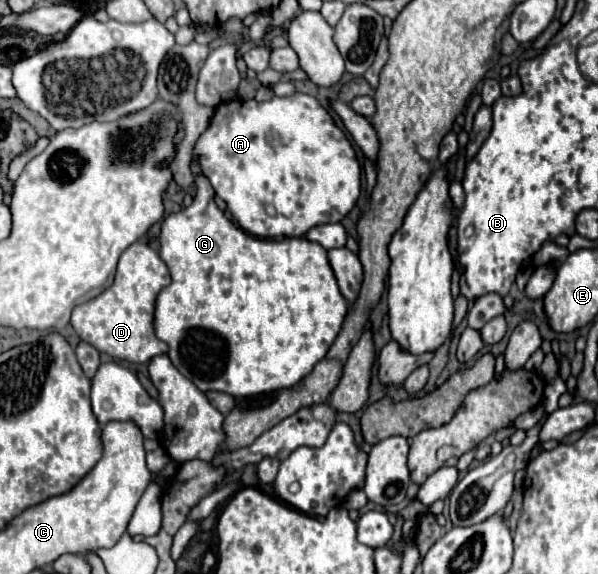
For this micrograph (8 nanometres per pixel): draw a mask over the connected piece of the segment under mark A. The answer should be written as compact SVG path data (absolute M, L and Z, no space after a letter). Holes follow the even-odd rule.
M301 92L287 98L273 96L267 102L231 100L219 104L193 154L199 156L203 174L211 180L215 194L225 200L233 220L257 238L297 238L319 224L341 222L361 194L361 166L351 142L319 100ZM269 204L275 208L273 216L265 212Z

